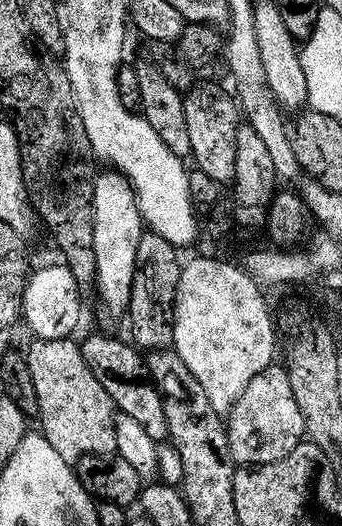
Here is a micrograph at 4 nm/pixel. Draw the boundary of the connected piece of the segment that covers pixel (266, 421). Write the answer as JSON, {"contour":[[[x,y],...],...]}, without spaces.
{"contour":[[[283,365],[268,366],[236,398],[232,409],[226,414],[228,447],[232,453],[233,463],[244,468],[270,464],[274,460],[282,460],[286,452],[294,452],[294,448],[305,437],[304,417],[298,408],[298,400],[294,400],[294,392],[290,389],[290,376]]]}

